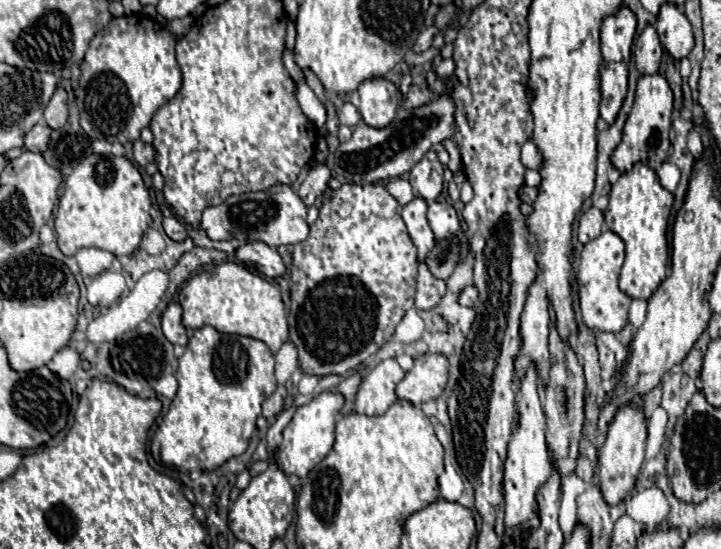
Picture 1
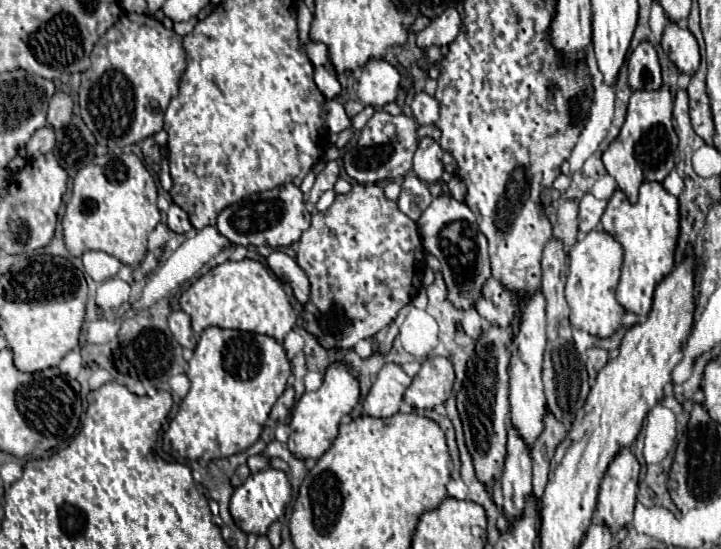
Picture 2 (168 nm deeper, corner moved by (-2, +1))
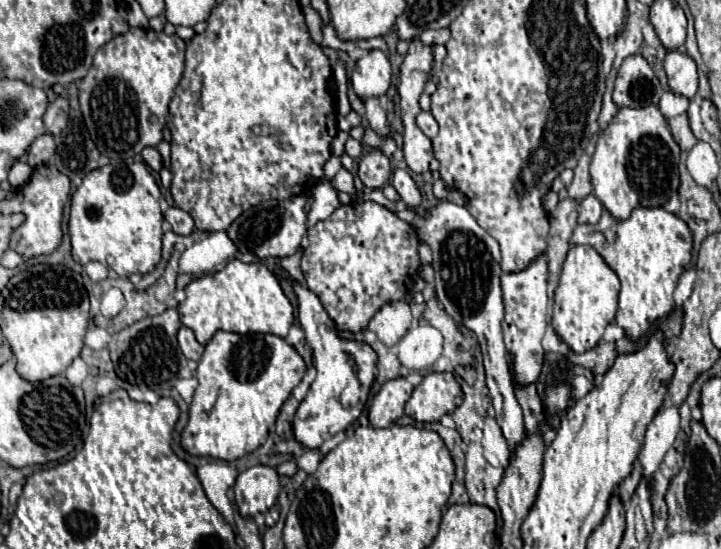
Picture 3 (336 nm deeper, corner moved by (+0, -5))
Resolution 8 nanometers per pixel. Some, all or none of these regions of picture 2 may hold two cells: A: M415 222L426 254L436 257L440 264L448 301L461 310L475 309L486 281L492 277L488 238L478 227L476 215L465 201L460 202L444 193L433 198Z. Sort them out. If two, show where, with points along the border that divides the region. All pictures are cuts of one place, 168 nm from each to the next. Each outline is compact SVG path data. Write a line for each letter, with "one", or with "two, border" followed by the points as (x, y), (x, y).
A: one

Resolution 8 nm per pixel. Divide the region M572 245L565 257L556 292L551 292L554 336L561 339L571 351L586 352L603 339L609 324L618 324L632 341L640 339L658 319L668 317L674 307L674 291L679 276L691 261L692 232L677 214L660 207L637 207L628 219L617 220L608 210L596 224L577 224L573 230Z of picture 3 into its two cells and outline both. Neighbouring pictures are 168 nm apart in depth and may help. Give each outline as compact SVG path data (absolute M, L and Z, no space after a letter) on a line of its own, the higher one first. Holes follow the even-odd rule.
M663 206L660 207L637 207L632 210L628 219L617 220L608 210L603 210L603 216L596 224L577 224L573 230L572 245L593 246L598 254L604 258L608 267L616 272L621 287L615 324L626 331L627 337L632 341L640 339L658 319L668 317L674 307L674 291L678 284L679 276L691 261L693 248L692 232L684 220L677 214L668 212Z
M571 245L568 254L562 265L559 279L556 280L556 292L551 292L551 304L553 305L553 315L551 316L551 326L554 328L554 336L561 339L571 351L577 353L586 352L598 345L603 339L606 327L615 323L617 312L617 302L621 283L616 272L608 267L604 258L598 254L598 251L590 245Z

